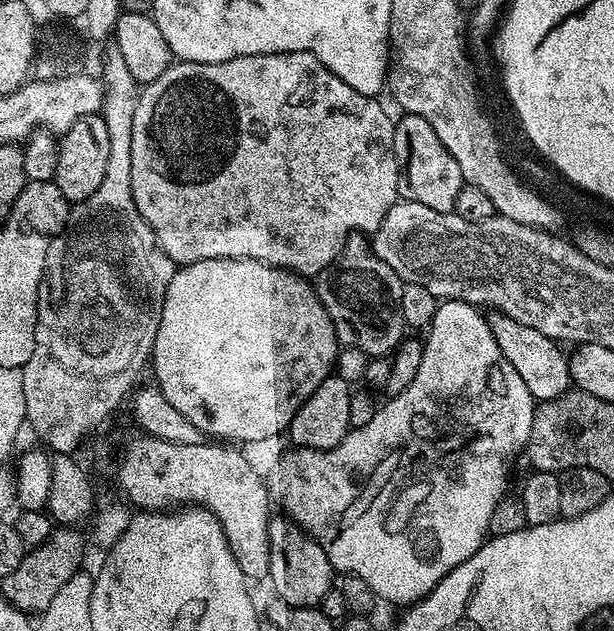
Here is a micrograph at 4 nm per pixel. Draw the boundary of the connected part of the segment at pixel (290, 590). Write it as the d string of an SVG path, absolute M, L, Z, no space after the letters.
M273 515L268 523L270 534L270 570L267 579L272 580L272 588L279 599L288 604L305 604L314 608L324 599L325 594L334 587L334 569L326 558L326 550L303 528L288 519L287 515Z

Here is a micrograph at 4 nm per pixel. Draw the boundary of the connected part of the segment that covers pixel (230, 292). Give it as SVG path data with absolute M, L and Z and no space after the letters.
M210 258L202 262L194 262L177 267L174 278L170 278L170 286L166 290L166 302L162 302L162 318L158 322L158 334L154 338L150 368L156 371L154 383L162 390L166 402L186 418L186 422L194 422L205 437L215 438L220 442L235 442L237 445L256 444L259 440L268 440L271 436L287 433L290 422L296 411L322 386L328 376L333 375L332 363L336 360L338 341L332 325L330 314L322 306L316 296L315 287L305 277L287 272L285 268L275 268L257 260L235 260L234 258Z

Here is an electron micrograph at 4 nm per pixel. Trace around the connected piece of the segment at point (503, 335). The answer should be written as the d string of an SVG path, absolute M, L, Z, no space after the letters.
M498 311L488 316L488 325L492 328L502 354L506 354L506 362L518 370L522 382L526 382L526 390L530 390L537 402L559 400L569 391L572 375L568 369L568 356L560 349L563 347L557 341L542 334L542 330L534 330L534 326L522 326L522 322L514 322L514 318Z

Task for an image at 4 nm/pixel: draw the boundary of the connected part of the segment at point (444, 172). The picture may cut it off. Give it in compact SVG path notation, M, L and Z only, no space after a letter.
M404 114L401 117L401 120L395 121L396 150L406 177L407 199L422 202L422 206L430 206L430 210L453 211L459 191L465 184L458 162L454 162L450 150L442 146L438 134L434 134L434 126L430 126L426 118L418 118L418 114Z

